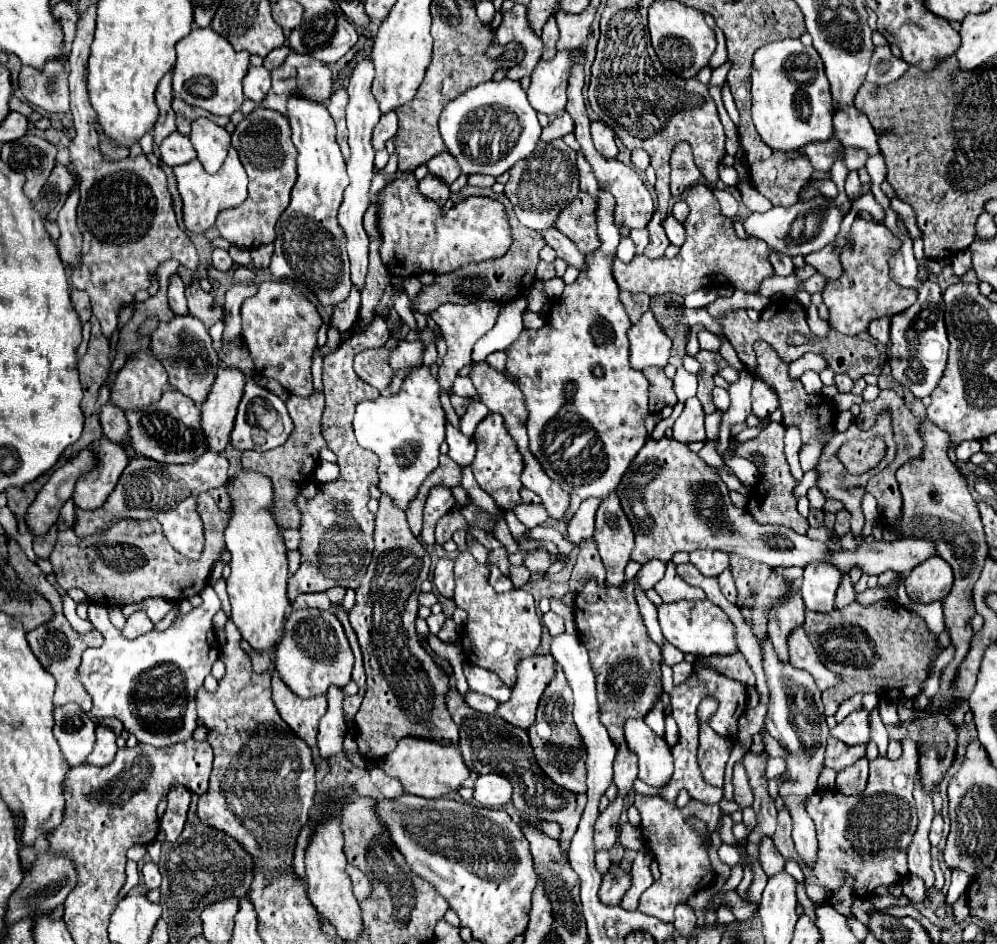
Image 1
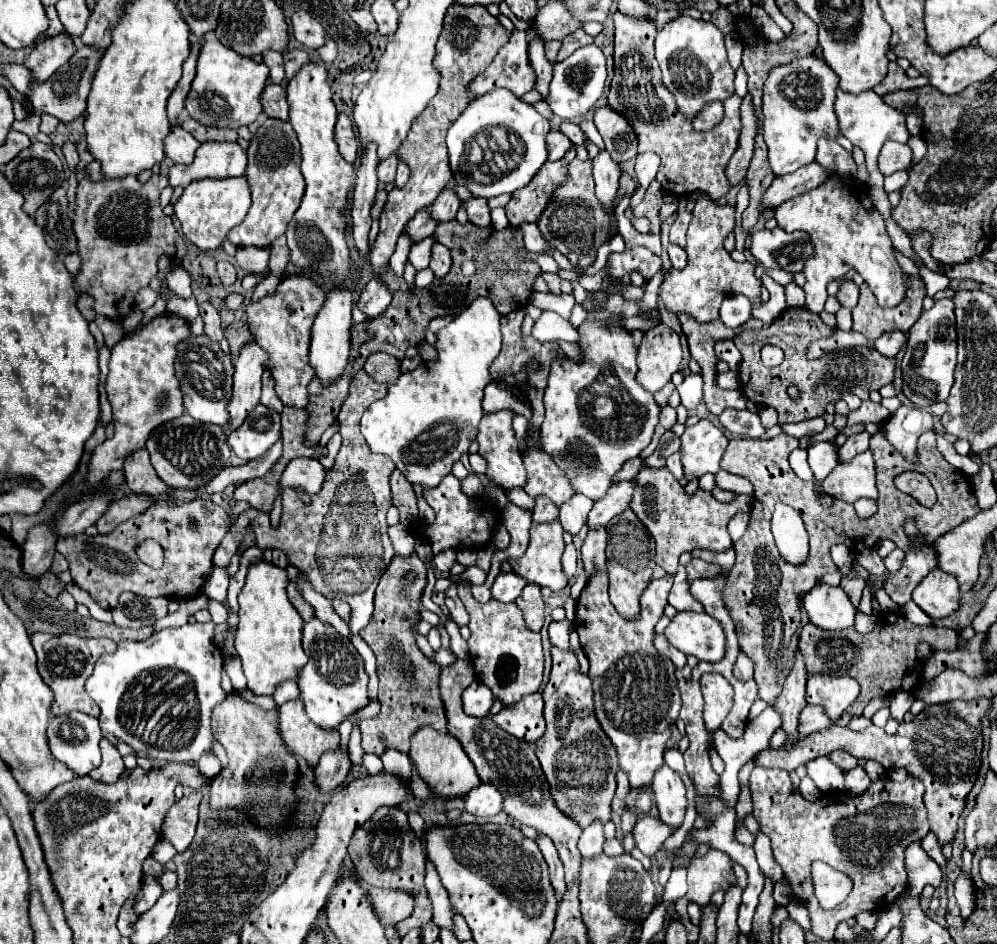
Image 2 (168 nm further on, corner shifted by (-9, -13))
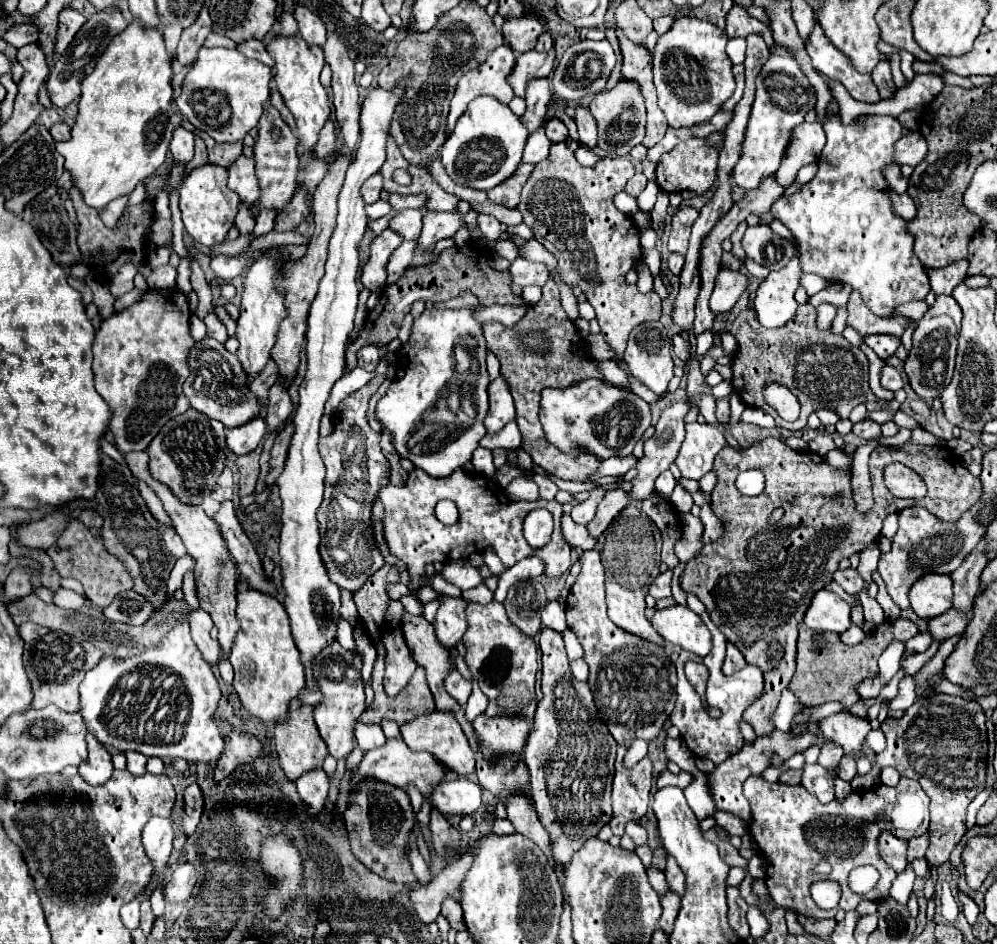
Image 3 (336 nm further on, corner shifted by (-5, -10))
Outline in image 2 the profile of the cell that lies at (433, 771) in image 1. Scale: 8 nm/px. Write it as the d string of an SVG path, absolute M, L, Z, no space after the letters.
M422 727L420 731L416 731L416 735L412 735L412 747L410 747L408 755L414 763L414 767L418 769L418 775L430 787L430 793L434 797L444 797L444 799L464 797L464 795L468 795L468 791L472 791L476 785L482 783L480 777L476 775L472 761L460 747L460 743L456 739L452 739L452 735L440 735L432 727Z

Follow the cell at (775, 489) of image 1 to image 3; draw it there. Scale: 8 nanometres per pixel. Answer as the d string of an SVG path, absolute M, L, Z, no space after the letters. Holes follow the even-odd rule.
M774 437L765 438L760 442L756 442L756 444L752 444L752 446L748 446L748 448L744 448L742 454L740 454L736 448L732 448L732 446L722 448L720 454L718 454L718 458L714 460L714 472L716 472L718 482L716 482L716 488L714 488L714 496L710 494L710 498L712 498L712 500L710 500L710 506L712 506L712 512L716 514L716 518L722 522L724 534L722 534L720 540L716 540L716 542L712 542L712 544L706 544L706 546L704 546L704 552L686 564L686 568L684 568L684 572L682 572L682 588L684 588L686 592L690 592L690 594L696 594L696 596L702 600L702 604L706 606L706 610L708 610L708 614L710 614L710 620L712 620L712 622L722 630L722 634L744 654L746 662L748 662L748 664L756 664L756 666L762 668L764 680L766 680L764 692L762 692L762 696L744 712L744 720L754 728L756 736L768 736L768 734L774 732L772 714L774 714L774 710L778 708L780 692L782 692L784 688L788 688L790 678L794 676L794 668L796 668L796 636L798 636L798 628L796 628L796 626L798 626L798 622L804 618L804 614L806 614L806 610L808 610L808 604L812 602L812 596L814 596L818 590L826 588L826 586L832 582L832 574L838 570L838 562L840 562L842 558L850 558L852 554L862 552L864 548L868 548L868 546L880 536L882 522L884 522L884 518L886 518L890 512L900 512L900 510L904 510L904 508L908 508L908 506L924 506L924 508L928 508L934 516L938 516L940 520L956 522L956 520L962 516L962 512L966 512L966 510L968 510L972 504L976 504L976 500L980 498L980 484L978 484L976 476L972 476L972 474L962 466L962 462L960 462L948 448L944 448L944 446L942 446L942 448L908 446L908 448L896 450L896 452L892 452L892 450L888 450L888 448L884 448L884 446L880 446L880 448L876 448L876 450L870 454L870 476L872 476L874 506L872 506L870 512L860 514L860 512L856 510L856 504L854 504L854 492L852 492L852 486L850 486L850 474L832 468L832 466L826 462L826 458L822 458L822 456L818 456L818 454L814 454L814 452L796 452L796 450L788 448L779 438ZM890 462L902 462L902 464L906 464L908 468L912 468L914 472L918 472L918 474L922 476L922 480L926 482L926 486L928 486L928 494L926 494L924 498L920 498L920 500L898 500L896 496L892 496L892 494L888 492L888 488L884 486L884 478L882 478L882 470L884 470L884 466L890 464ZM756 466L760 466L760 468L764 470L764 474L766 474L766 488L764 488L764 492L758 494L758 496L744 496L744 494L738 494L738 488L736 488L736 484L734 484L734 482L736 482L736 476L738 476L742 470L750 470L750 468L756 468ZM774 508L782 508L782 510L784 510L784 516L782 516L776 524L770 524L770 514L772 514Z

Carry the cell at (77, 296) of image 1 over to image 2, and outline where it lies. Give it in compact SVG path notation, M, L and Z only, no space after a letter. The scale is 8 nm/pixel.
M80 295L80 299L78 299L78 309L82 311L82 315L84 315L84 319L90 323L90 321L94 321L94 309L92 309L92 305L94 305L94 299L92 297L88 297L88 295Z

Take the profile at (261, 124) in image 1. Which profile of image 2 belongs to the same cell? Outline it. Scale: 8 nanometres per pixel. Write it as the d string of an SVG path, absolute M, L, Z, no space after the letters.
M266 119L250 139L246 179L252 191L252 207L244 221L228 233L228 241L236 247L260 247L266 249L284 235L300 199L304 195L304 177L300 173L300 143L292 125L280 119Z

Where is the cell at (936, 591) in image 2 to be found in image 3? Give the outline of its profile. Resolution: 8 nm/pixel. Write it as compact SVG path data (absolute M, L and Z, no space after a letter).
M928 574L910 588L912 610L920 618L934 618L952 608L952 580L944 574Z

